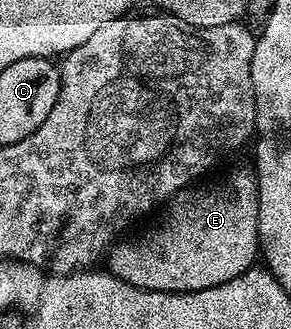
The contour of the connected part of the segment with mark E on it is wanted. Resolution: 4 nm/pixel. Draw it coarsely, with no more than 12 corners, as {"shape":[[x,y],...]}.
{"shape":[[252,173],[186,188],[108,251],[135,288],[186,294],[259,258]]}

